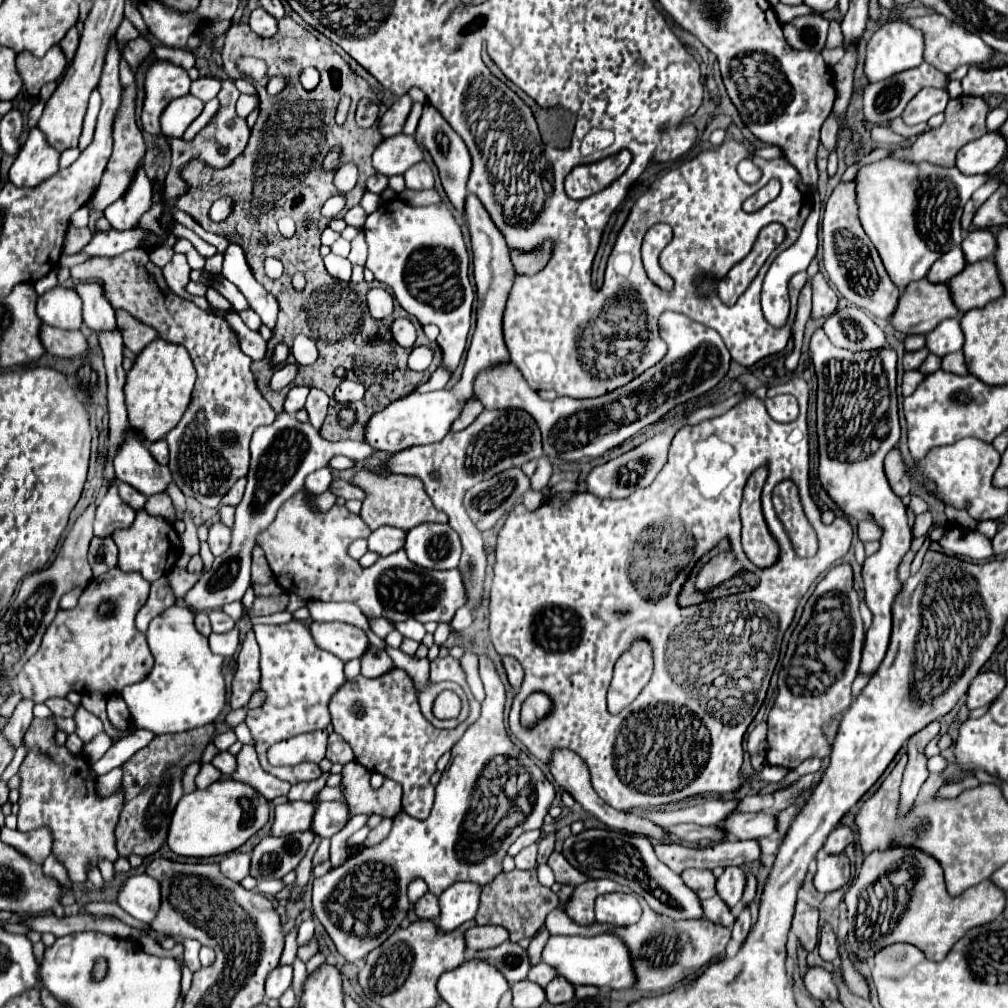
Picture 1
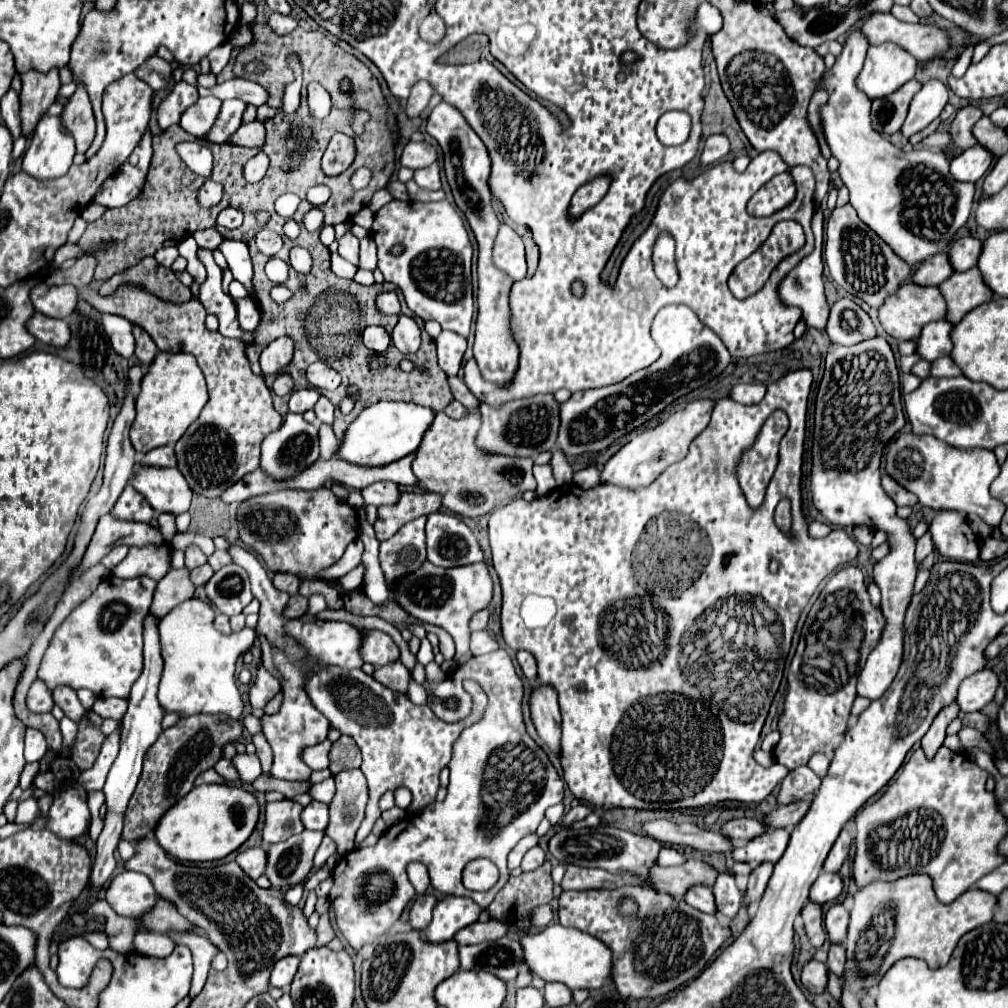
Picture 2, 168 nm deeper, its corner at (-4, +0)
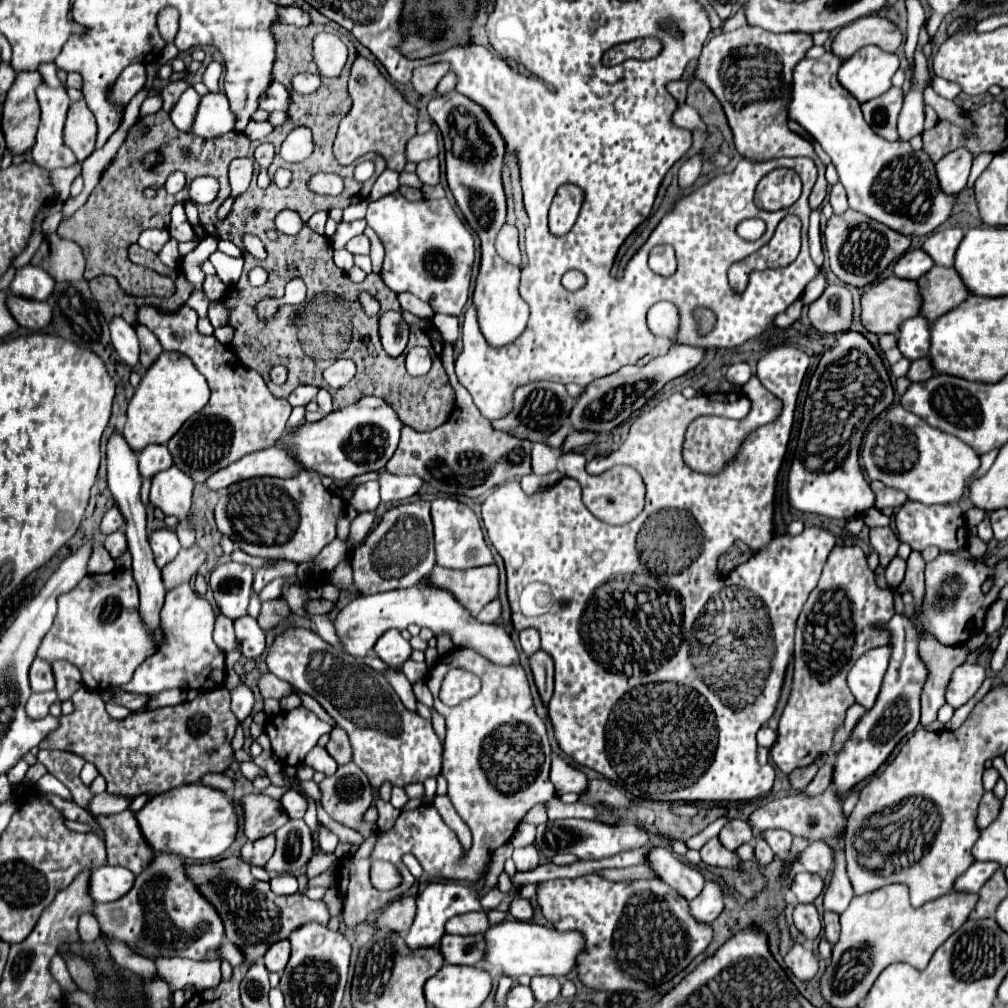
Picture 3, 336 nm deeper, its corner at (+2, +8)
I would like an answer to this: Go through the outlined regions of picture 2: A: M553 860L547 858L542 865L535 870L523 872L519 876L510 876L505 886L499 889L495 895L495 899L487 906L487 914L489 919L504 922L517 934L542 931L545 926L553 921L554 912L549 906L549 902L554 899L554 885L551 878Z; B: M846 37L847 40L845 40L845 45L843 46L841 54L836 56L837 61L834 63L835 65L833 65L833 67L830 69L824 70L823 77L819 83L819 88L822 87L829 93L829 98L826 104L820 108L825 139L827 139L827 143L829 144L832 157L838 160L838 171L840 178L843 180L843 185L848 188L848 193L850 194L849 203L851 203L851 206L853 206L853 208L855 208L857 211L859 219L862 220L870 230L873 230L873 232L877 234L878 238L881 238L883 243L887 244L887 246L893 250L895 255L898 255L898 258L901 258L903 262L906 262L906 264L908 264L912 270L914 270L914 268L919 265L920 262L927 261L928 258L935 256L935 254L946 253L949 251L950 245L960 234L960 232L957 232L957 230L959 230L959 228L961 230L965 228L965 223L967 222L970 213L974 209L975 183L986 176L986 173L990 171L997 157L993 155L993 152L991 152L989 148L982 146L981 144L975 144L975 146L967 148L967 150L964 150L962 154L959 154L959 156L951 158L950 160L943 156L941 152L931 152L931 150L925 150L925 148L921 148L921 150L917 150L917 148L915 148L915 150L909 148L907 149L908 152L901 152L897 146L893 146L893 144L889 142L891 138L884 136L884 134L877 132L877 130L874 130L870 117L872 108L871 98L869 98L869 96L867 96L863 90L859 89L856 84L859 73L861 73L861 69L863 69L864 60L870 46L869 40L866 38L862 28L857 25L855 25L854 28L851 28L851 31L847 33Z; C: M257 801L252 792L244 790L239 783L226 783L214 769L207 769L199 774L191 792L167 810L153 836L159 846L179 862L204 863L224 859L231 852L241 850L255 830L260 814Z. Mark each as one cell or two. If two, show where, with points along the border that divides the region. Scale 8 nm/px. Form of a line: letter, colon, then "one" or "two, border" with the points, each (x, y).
A: two, border (548, 905), (541, 904), (531, 913), (534, 929)
B: two, border (949, 160), (949, 171), (956, 179), (972, 181), (974, 183)
C: two, border (225, 783), (202, 783), (195, 785)

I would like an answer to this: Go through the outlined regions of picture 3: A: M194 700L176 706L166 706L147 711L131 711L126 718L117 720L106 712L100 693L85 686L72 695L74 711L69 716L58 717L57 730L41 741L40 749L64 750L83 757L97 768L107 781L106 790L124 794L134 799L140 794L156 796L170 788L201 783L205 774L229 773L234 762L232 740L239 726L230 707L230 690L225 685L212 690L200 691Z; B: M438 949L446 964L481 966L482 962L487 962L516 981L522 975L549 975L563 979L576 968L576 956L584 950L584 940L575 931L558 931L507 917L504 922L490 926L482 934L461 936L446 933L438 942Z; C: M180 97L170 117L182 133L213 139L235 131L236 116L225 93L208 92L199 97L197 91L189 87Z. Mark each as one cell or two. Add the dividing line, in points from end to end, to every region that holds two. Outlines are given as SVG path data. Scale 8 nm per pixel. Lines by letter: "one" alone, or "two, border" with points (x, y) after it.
A: one
B: two, border (482, 934), (482, 940), (485, 943), (484, 953), (481, 956), (483, 961)
C: two, border (200, 97), (191, 128), (192, 132)

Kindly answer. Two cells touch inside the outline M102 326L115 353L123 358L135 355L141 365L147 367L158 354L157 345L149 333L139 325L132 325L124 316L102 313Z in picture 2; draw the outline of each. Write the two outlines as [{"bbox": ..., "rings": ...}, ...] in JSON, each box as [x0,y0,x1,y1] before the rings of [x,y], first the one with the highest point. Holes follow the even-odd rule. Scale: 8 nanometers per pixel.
[{"bbox":[102,313,135,359],"rings":[[[102,313],[102,326],[115,353],[126,359],[131,358],[135,350],[132,322],[128,322],[124,316]]]},{"bbox":[132,325,158,367],"rings":[[[132,325],[132,333],[135,339],[134,355],[137,356],[141,365],[147,367],[153,362],[158,354],[157,345],[148,332],[145,332],[139,325]]]}]

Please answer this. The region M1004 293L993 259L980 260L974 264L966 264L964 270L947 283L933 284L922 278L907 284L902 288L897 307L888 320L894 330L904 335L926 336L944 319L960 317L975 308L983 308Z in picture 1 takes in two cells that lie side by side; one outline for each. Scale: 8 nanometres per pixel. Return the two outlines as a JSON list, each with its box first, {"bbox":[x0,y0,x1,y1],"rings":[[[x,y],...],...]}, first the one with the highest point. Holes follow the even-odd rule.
[{"bbox":[947,259,1005,316],"rings":[[[993,259],[966,264],[964,270],[947,284],[960,316],[975,308],[983,308],[1005,293]]]},{"bbox":[888,278,960,336],"rings":[[[922,278],[902,288],[897,307],[888,320],[894,330],[898,330],[904,335],[926,336],[929,331],[939,325],[939,322],[953,317],[960,317],[960,315],[957,308],[955,308],[953,299],[951,299],[951,291],[948,284],[933,284],[926,278]]]}]

